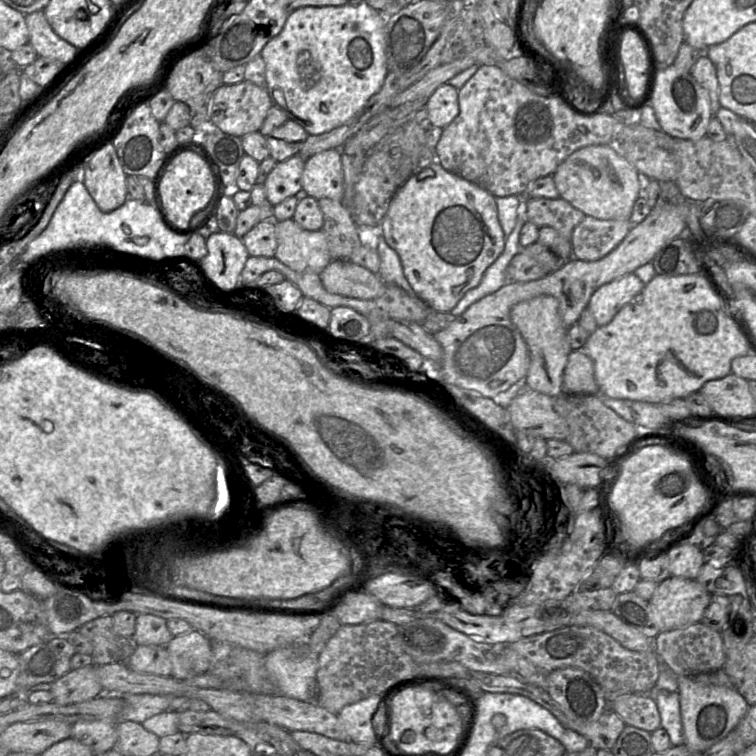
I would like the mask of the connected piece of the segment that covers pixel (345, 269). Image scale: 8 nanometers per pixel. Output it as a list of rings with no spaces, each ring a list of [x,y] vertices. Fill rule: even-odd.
[[[332,260],[319,275],[324,288],[332,294],[370,300],[386,291],[378,274],[350,260]]]

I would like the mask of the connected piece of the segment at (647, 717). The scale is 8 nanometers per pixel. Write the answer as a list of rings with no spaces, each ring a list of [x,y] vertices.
[[[622,694],[613,700],[611,709],[628,726],[634,726],[649,733],[661,727],[657,703],[648,694]]]

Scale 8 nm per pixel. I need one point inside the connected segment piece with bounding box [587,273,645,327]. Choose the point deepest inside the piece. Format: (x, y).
(607, 300)

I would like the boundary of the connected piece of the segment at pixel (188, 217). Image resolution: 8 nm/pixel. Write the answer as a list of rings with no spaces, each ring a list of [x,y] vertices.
[[[183,152],[167,167],[161,182],[160,195],[168,218],[179,227],[188,227],[195,214],[206,208],[214,195],[215,184],[206,162],[196,153]]]

